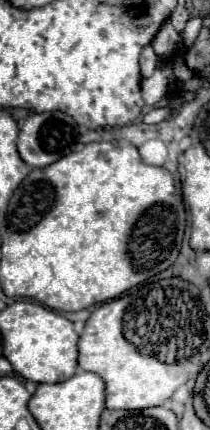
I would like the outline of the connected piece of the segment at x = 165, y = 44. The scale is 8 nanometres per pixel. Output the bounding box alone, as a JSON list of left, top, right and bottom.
[151,21,179,57]

